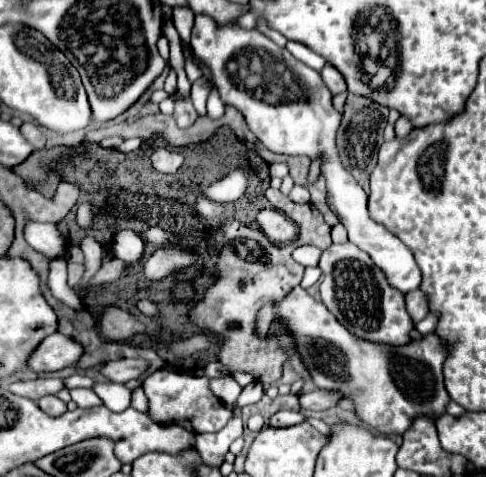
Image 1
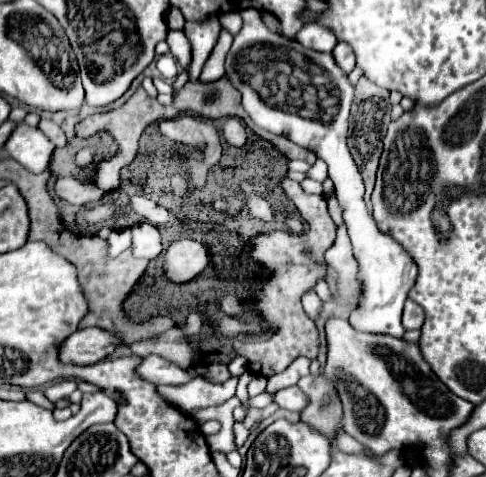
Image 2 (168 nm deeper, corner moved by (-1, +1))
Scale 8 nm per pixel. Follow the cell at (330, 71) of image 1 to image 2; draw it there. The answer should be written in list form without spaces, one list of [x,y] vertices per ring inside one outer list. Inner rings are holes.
[[[338,43],[332,51],[334,55],[334,61],[336,65],[348,75],[352,69],[354,69],[354,55],[352,55],[352,49],[346,45],[346,43]]]

